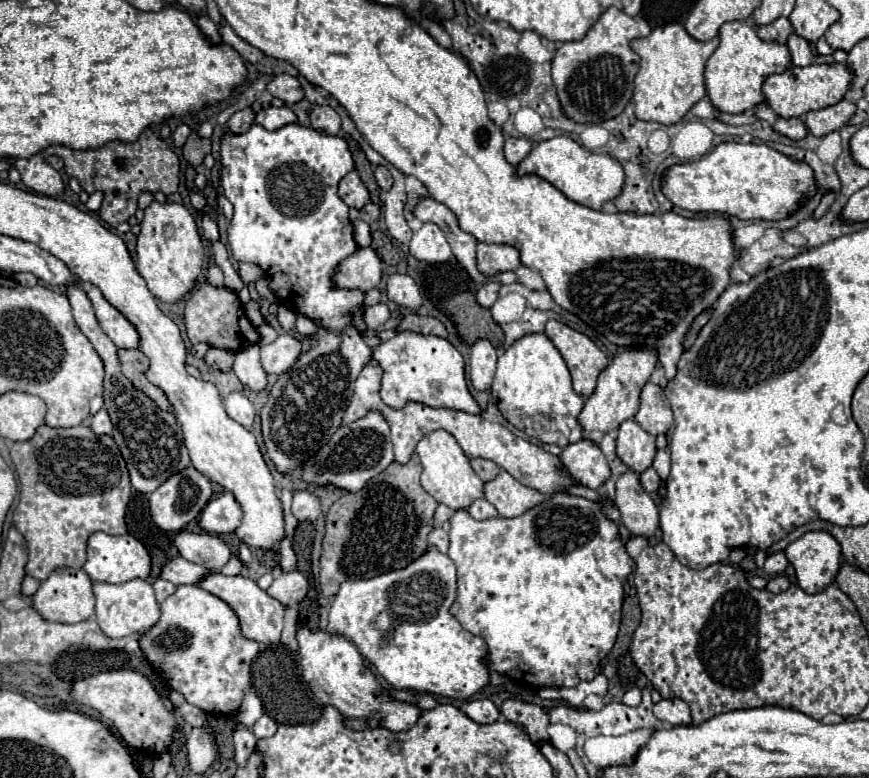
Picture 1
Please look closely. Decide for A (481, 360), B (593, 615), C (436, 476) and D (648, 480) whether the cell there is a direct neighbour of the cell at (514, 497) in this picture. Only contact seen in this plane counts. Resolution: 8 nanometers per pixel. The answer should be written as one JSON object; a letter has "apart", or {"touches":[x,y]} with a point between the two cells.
{"A":"apart","B":{"touches":[522,512]},"C":{"touches":[483,489]},"D":"apart"}

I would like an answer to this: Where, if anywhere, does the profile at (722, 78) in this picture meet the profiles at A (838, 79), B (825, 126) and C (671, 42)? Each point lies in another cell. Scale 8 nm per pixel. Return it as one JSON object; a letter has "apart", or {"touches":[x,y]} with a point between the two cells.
{"A":{"touches":[767,77]},"B":"apart","C":{"touches":[705,65]}}

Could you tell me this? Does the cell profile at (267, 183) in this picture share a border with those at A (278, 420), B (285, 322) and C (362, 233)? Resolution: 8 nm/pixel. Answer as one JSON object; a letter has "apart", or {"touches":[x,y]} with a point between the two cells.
{"A":{"touches":[338,332]},"B":{"touches":[287,307]},"C":{"touches":[353,235]}}

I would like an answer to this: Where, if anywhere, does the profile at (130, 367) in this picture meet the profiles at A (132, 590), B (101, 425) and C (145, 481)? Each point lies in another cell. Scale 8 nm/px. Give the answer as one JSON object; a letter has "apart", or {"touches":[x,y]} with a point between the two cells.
{"A":"apart","B":"apart","C":{"touches":[138,388]}}

